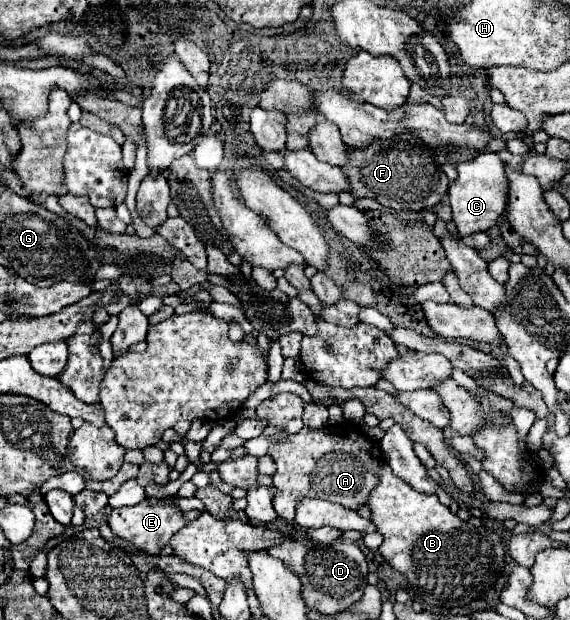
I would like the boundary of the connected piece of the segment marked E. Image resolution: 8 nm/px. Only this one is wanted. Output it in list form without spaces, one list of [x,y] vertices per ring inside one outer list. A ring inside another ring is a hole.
[[[145,498],[137,506],[113,510],[107,524],[111,526],[115,536],[131,542],[135,548],[139,548],[139,550],[143,550],[147,554],[157,556],[169,544],[171,536],[183,528],[185,522],[189,522],[189,520],[183,516],[183,512],[173,502],[173,498],[161,498],[161,500],[159,498]]]

